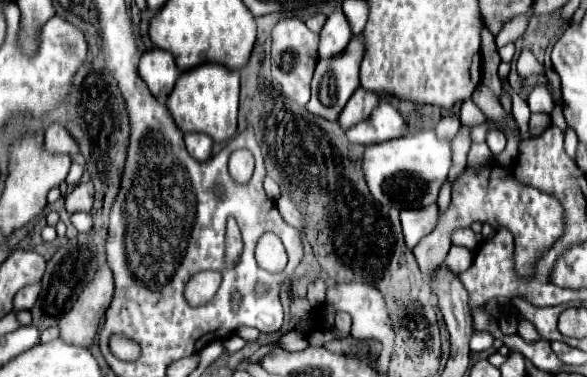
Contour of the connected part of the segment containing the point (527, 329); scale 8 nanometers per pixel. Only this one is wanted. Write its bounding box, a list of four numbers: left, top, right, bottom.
[519,319,539,343]

